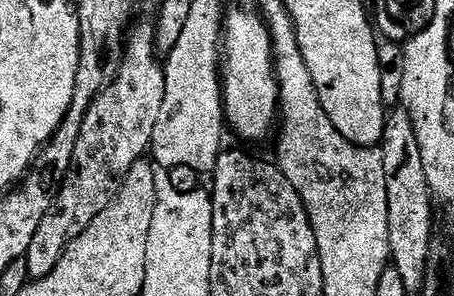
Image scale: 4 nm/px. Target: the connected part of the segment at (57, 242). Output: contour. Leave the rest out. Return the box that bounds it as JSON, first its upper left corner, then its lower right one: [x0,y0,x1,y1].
[24,18,166,280]

